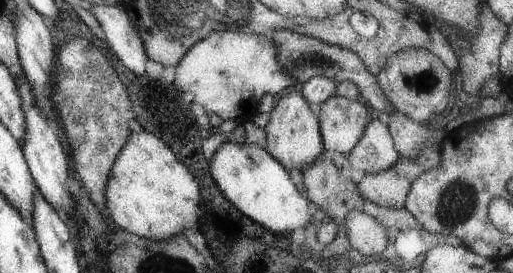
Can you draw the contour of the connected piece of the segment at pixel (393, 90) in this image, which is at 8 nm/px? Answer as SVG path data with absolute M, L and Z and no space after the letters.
M408 47L390 55L375 77L380 90L396 111L400 111L414 122L427 124L447 105L450 73L440 58L429 50Z

